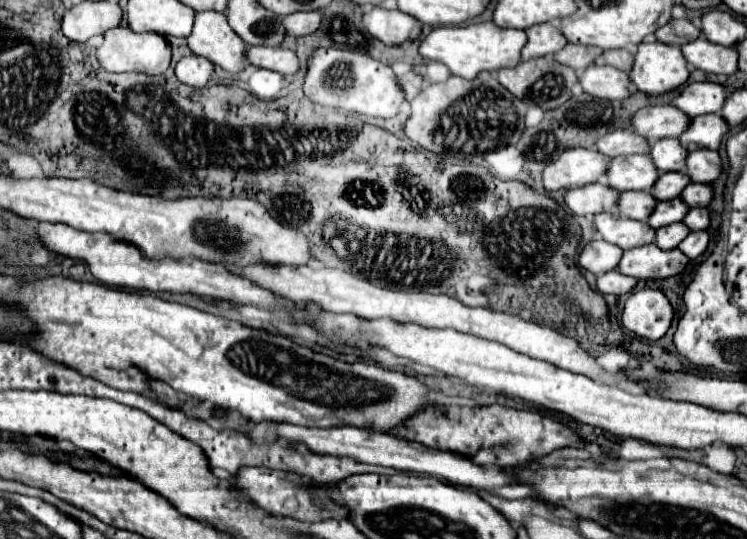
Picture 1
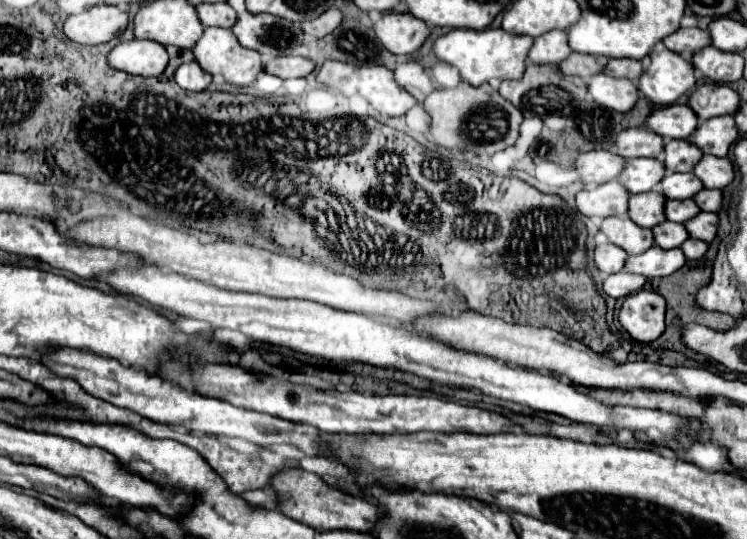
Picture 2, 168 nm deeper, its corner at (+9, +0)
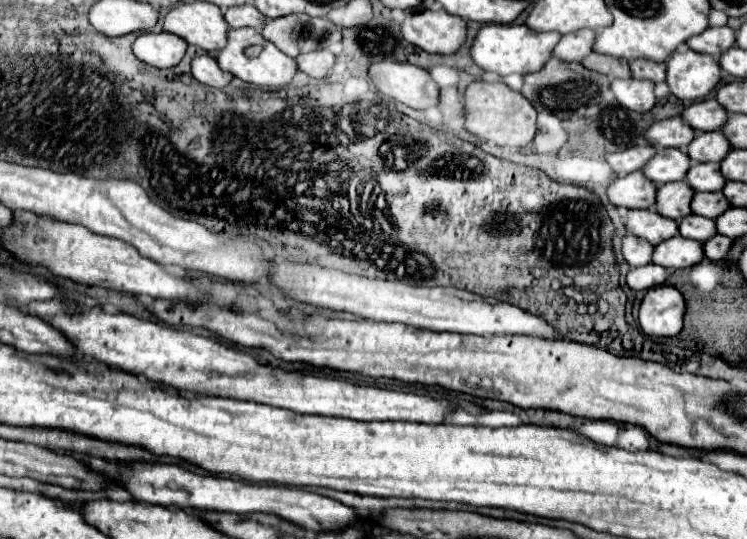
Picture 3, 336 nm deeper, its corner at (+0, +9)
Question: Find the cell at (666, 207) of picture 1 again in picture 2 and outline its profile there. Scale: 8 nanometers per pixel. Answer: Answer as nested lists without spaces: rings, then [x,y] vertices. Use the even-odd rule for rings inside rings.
[[[694,199],[666,201],[666,217],[668,217],[668,221],[684,223],[684,221],[690,221],[690,217],[696,217],[696,213],[700,213],[700,211],[702,209],[696,205]]]

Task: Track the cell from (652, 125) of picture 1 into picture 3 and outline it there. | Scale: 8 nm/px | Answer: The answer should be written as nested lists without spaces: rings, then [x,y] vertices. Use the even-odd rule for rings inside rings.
[[[707,98],[707,100],[699,100],[693,102],[691,106],[687,106],[681,112],[681,118],[697,132],[707,132],[707,130],[719,130],[721,124],[725,122],[725,116],[729,116],[725,112],[725,108],[721,108],[717,104],[715,98]]]

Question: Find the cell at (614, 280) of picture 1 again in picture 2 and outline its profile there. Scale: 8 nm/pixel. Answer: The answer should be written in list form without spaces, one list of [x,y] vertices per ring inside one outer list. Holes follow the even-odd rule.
[[[620,271],[620,273],[608,275],[608,277],[604,279],[604,291],[606,291],[610,297],[620,299],[620,297],[628,297],[628,295],[640,291],[646,281],[648,281],[646,277],[640,277],[640,275],[628,273],[628,271]]]

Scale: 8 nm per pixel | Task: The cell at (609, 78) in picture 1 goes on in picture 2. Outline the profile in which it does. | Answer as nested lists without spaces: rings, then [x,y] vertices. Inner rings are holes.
[[[594,75],[588,81],[588,93],[594,97],[594,101],[602,107],[614,109],[618,113],[628,113],[634,109],[640,91],[634,81],[630,79],[614,79],[608,75]]]

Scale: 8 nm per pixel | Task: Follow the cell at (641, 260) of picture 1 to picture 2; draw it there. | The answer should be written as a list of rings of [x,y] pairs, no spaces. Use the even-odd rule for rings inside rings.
[[[654,245],[652,249],[648,249],[642,255],[632,255],[626,261],[626,271],[630,273],[638,273],[644,275],[648,279],[654,277],[666,277],[672,275],[674,271],[682,269],[686,263],[686,257],[682,257],[682,249],[658,249],[658,245]]]

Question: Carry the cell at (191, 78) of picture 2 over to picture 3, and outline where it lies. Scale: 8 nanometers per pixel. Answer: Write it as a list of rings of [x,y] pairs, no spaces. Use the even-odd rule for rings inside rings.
[[[203,54],[203,56],[193,58],[193,62],[191,62],[191,74],[201,84],[215,86],[215,88],[223,88],[231,80],[231,74],[229,72],[223,72],[219,68],[217,60],[213,56],[209,56],[209,54]]]

